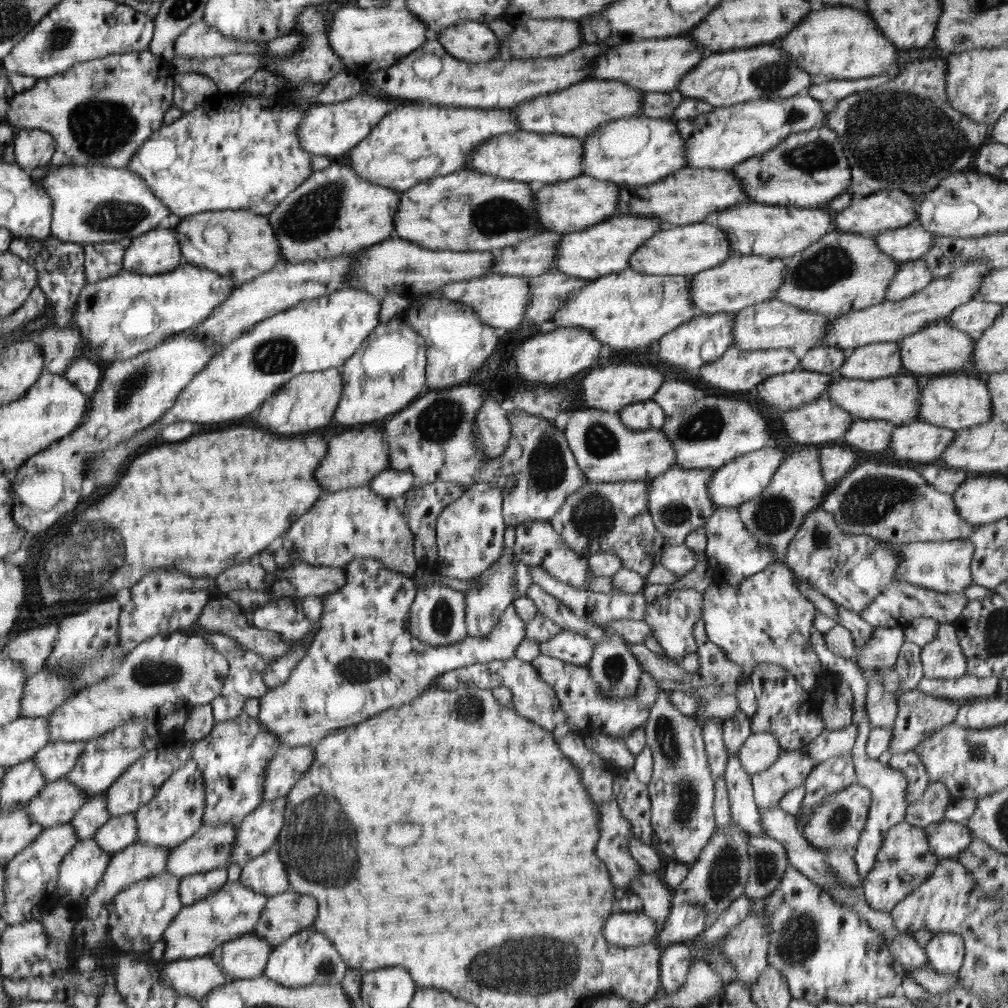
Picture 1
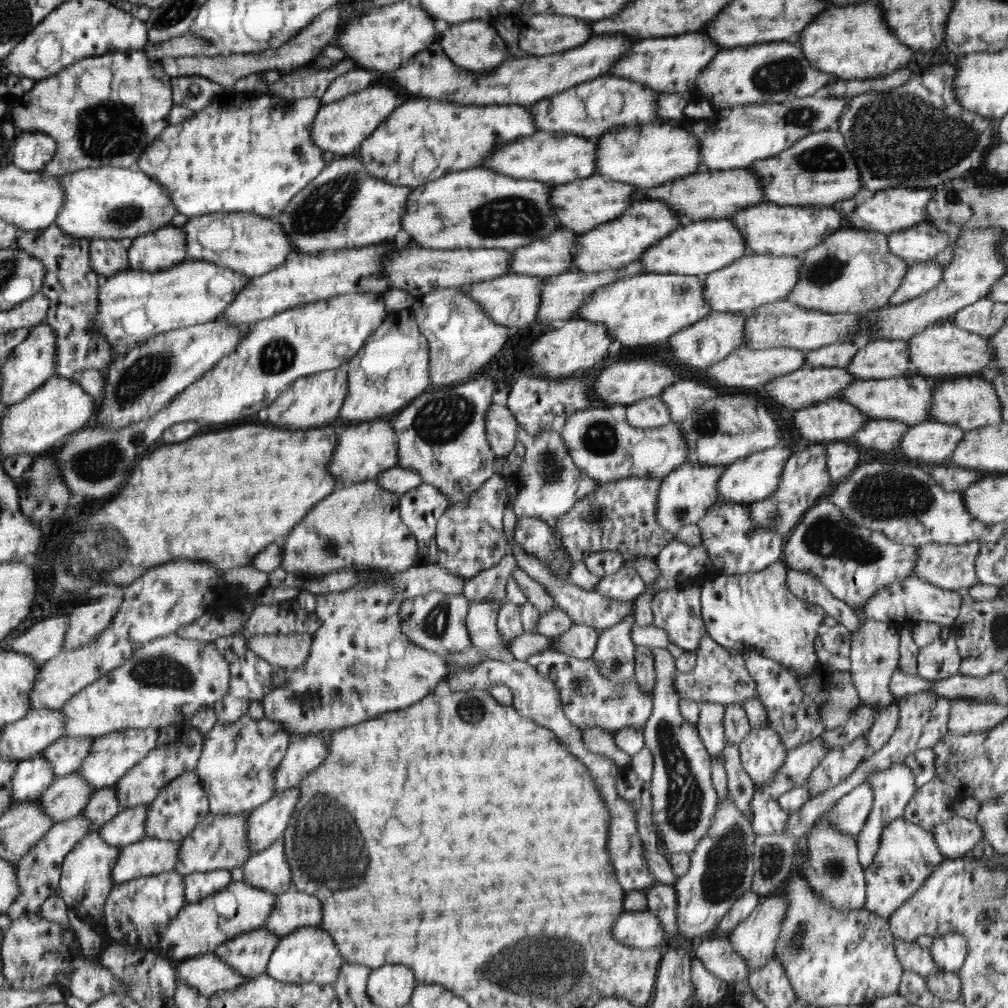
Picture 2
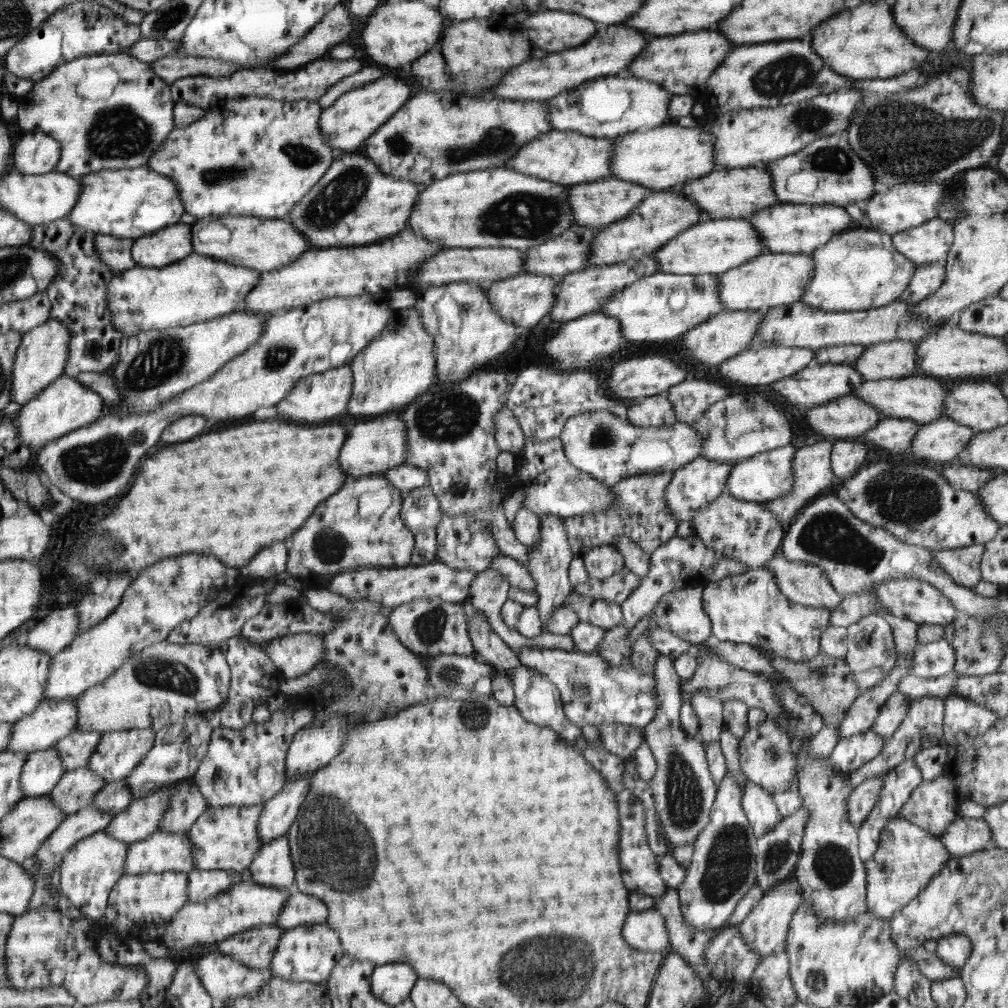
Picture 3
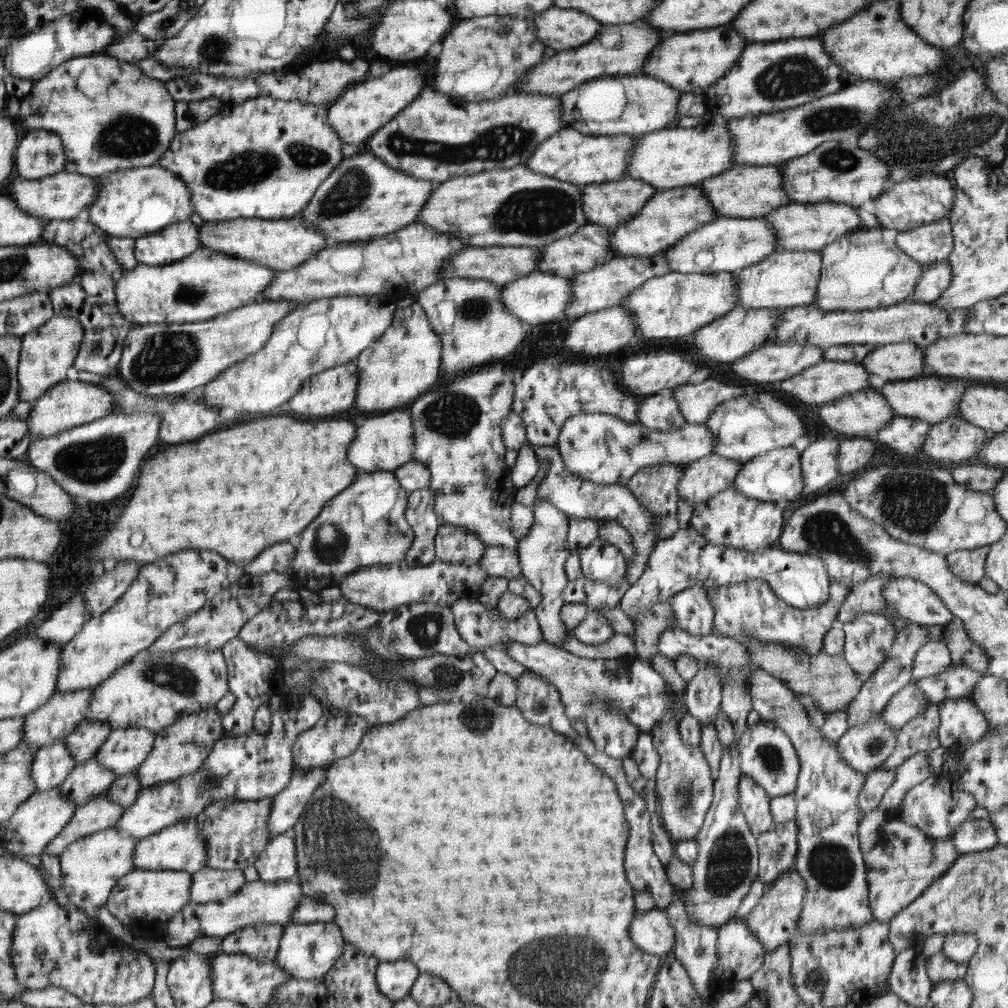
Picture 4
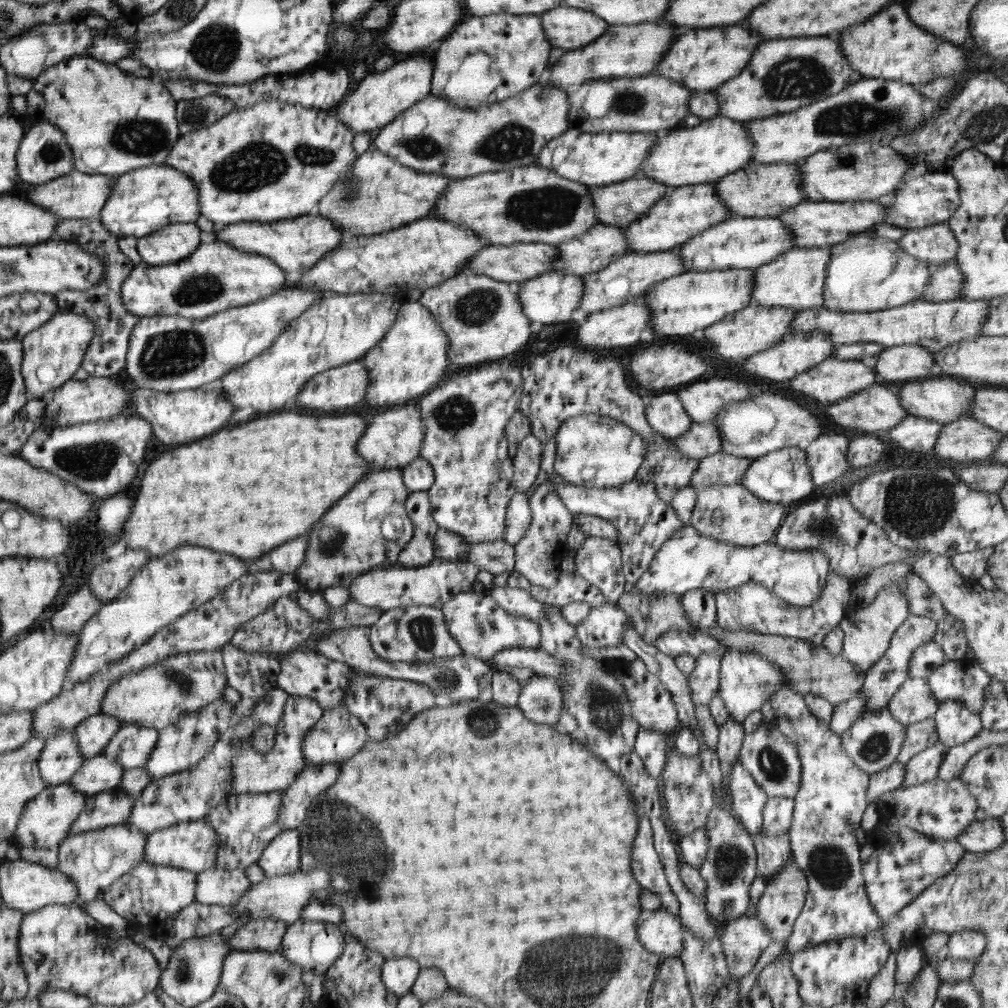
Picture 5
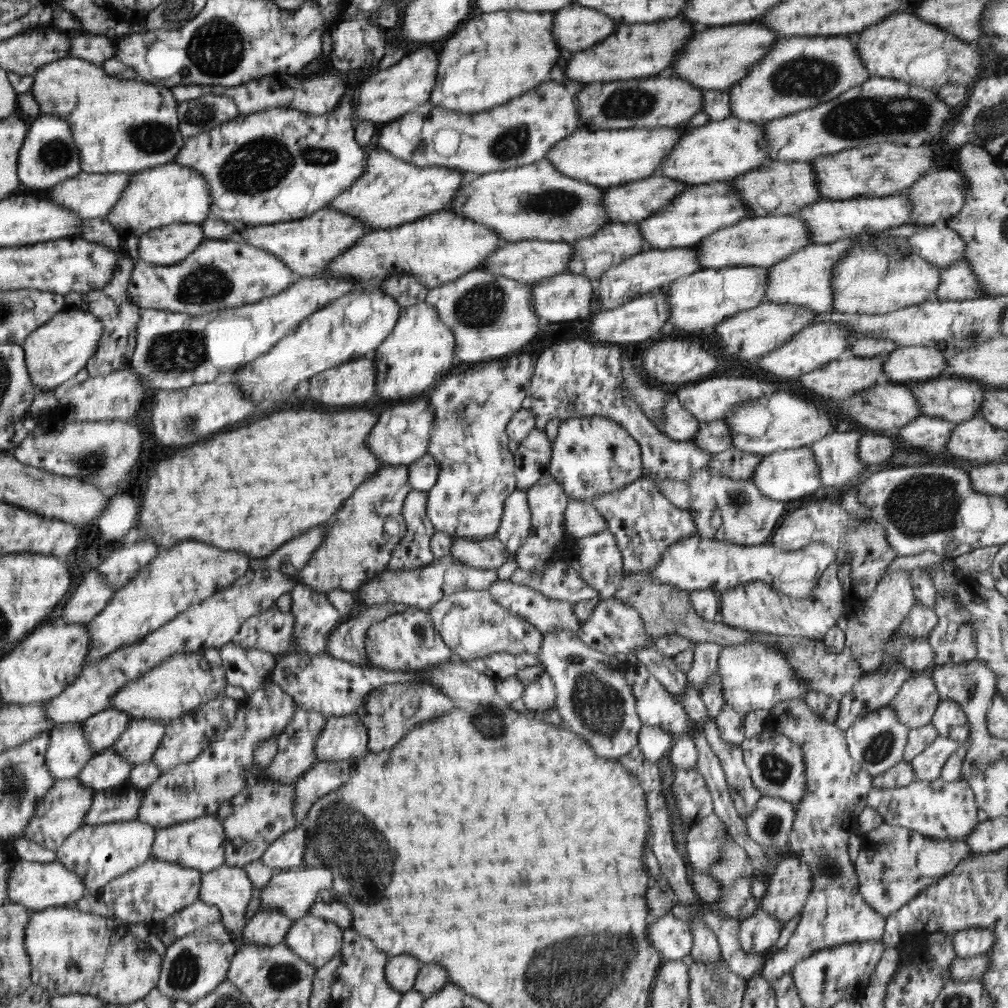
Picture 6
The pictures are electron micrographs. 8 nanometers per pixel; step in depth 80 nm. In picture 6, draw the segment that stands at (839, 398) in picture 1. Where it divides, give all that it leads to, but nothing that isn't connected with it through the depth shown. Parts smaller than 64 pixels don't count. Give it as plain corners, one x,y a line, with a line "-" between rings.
946,375
924,381
910,390
920,404
920,414
944,419
957,425
972,420
984,403
984,392
974,380

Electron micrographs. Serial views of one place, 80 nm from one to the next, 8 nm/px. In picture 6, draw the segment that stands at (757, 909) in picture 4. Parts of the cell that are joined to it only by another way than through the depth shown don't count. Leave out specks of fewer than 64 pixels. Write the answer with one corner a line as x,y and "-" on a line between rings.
786,854
771,870
772,878
765,895
760,900
760,908
776,917
783,926
803,910
812,890
812,872
808,867
808,864
798,857

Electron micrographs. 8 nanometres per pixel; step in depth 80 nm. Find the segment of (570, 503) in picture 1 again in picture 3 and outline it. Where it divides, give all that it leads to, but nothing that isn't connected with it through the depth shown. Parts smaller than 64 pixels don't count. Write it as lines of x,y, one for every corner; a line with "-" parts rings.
673,472
636,475
623,479
611,487
617,500
607,510
598,510
581,516
564,519
567,539
576,558
582,558
587,551
602,545
614,546
620,535
631,538
641,549
650,554
667,540
677,536
677,520
667,507
665,492

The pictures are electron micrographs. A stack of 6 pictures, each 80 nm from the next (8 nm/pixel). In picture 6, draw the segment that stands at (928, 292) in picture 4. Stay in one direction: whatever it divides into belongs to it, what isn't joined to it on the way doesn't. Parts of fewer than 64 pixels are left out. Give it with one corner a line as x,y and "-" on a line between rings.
964,258
940,268
940,272
941,281
934,294
934,300
960,301
985,296
976,274

